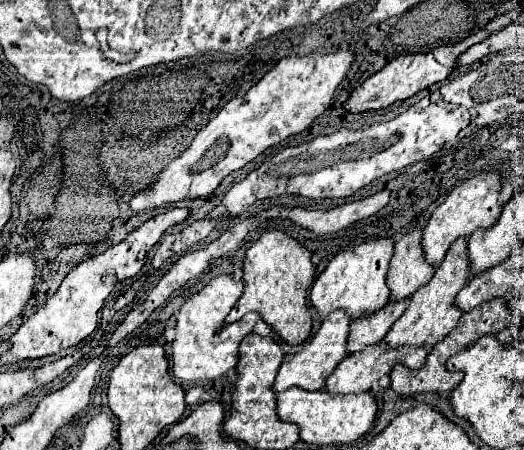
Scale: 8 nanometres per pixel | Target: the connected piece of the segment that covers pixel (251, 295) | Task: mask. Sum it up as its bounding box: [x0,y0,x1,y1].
[225,231,315,345]

